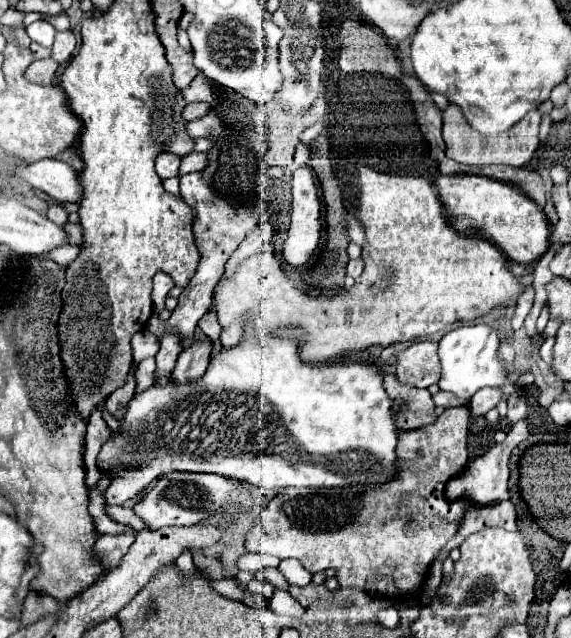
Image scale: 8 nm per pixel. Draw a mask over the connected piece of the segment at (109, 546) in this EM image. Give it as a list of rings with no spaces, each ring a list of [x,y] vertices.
[[[118,533],[118,535],[100,535],[96,545],[94,545],[94,551],[96,555],[104,561],[106,567],[114,569],[118,567],[120,559],[126,555],[126,551],[130,549],[132,545],[132,535],[134,533]]]

